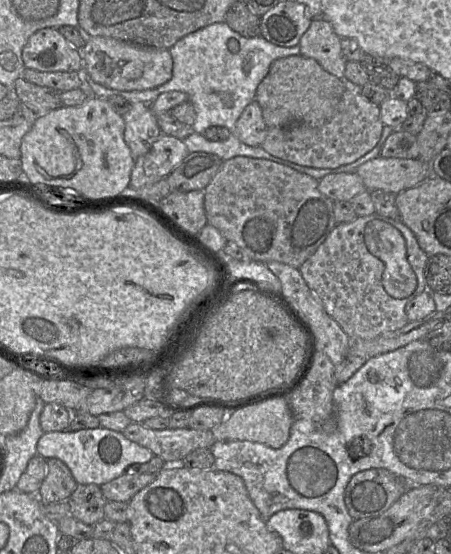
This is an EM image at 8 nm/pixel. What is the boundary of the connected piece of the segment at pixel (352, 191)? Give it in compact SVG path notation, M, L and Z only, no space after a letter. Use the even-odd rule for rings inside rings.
M355 173L330 174L318 180L318 190L332 201L350 201L366 187Z

